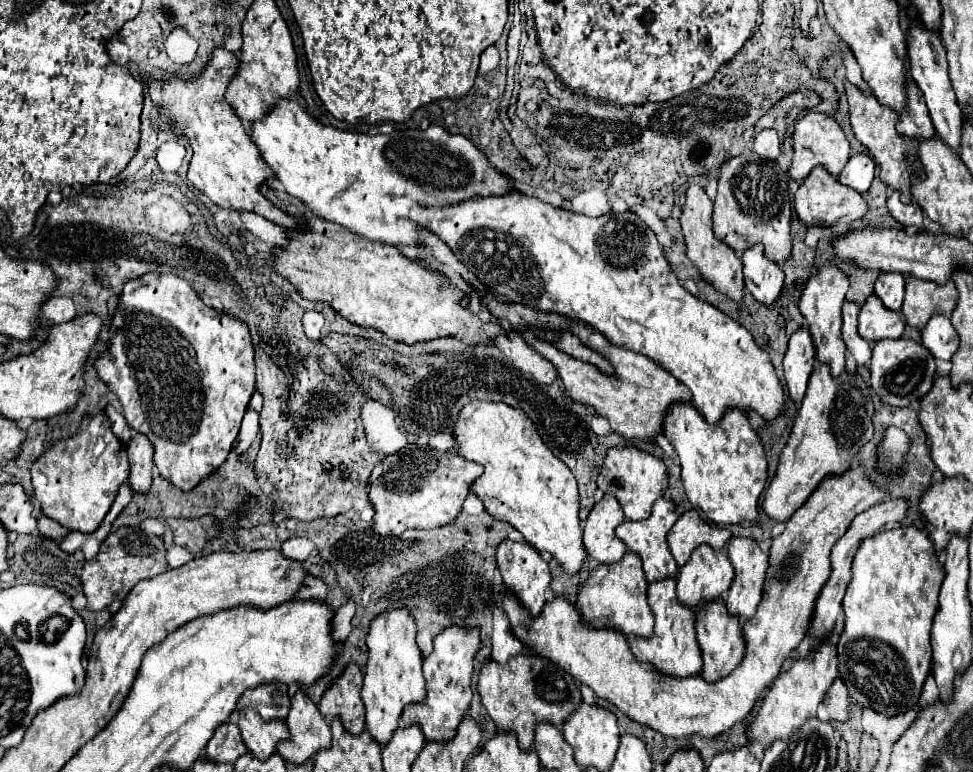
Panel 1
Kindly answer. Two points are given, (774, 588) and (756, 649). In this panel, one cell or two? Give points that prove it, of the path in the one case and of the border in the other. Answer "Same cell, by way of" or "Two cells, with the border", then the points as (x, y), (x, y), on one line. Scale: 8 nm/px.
Same cell, by way of (755, 648)

